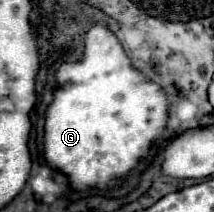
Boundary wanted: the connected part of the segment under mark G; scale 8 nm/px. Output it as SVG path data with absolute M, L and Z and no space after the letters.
M93 23L85 33L83 57L75 63L61 63L55 71L55 95L45 109L45 161L51 169L67 177L73 191L111 189L117 187L139 161L149 157L153 141L165 131L169 101L159 83L133 67L129 55L123 51L119 39L103 23Z

